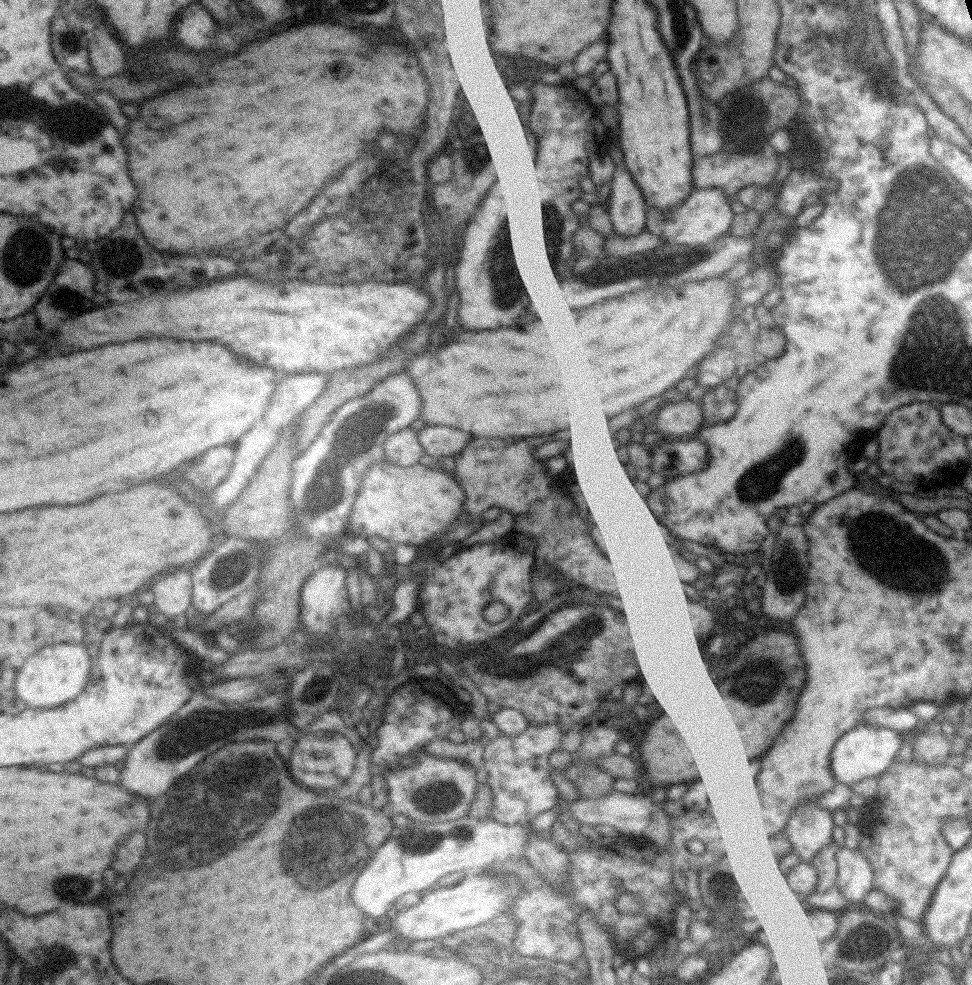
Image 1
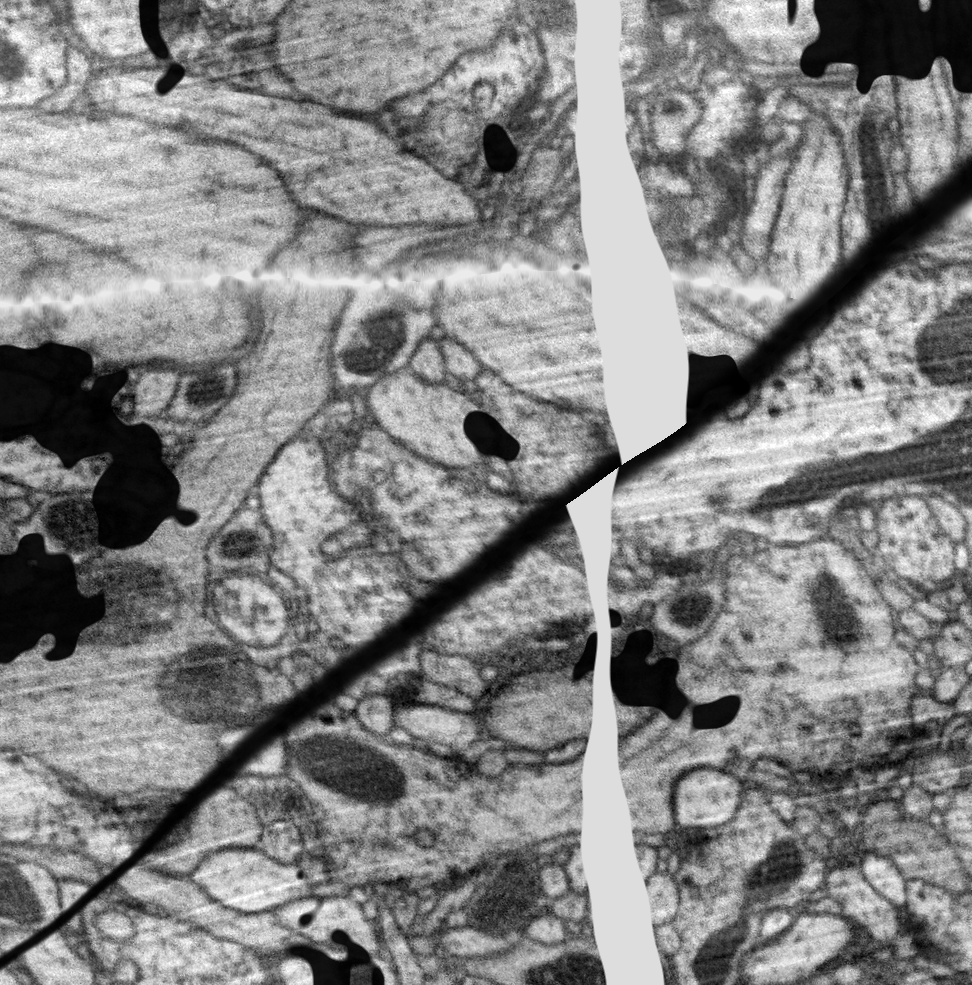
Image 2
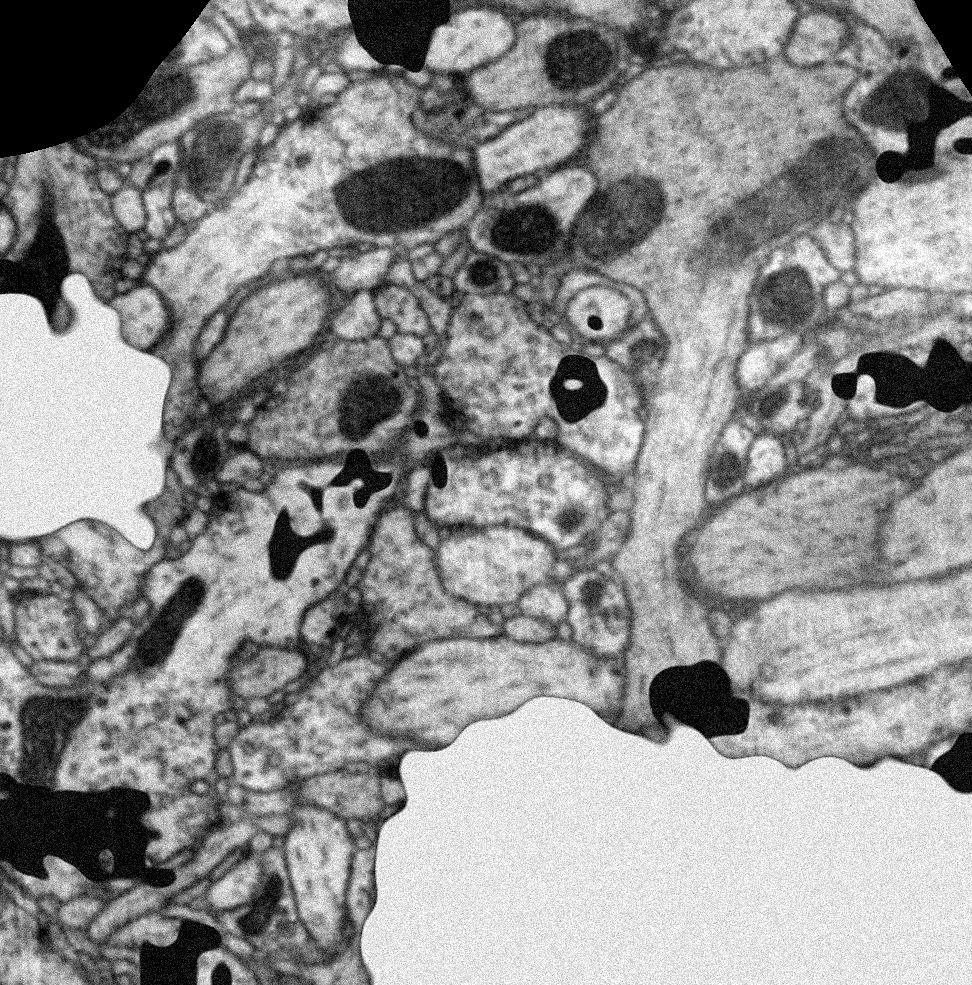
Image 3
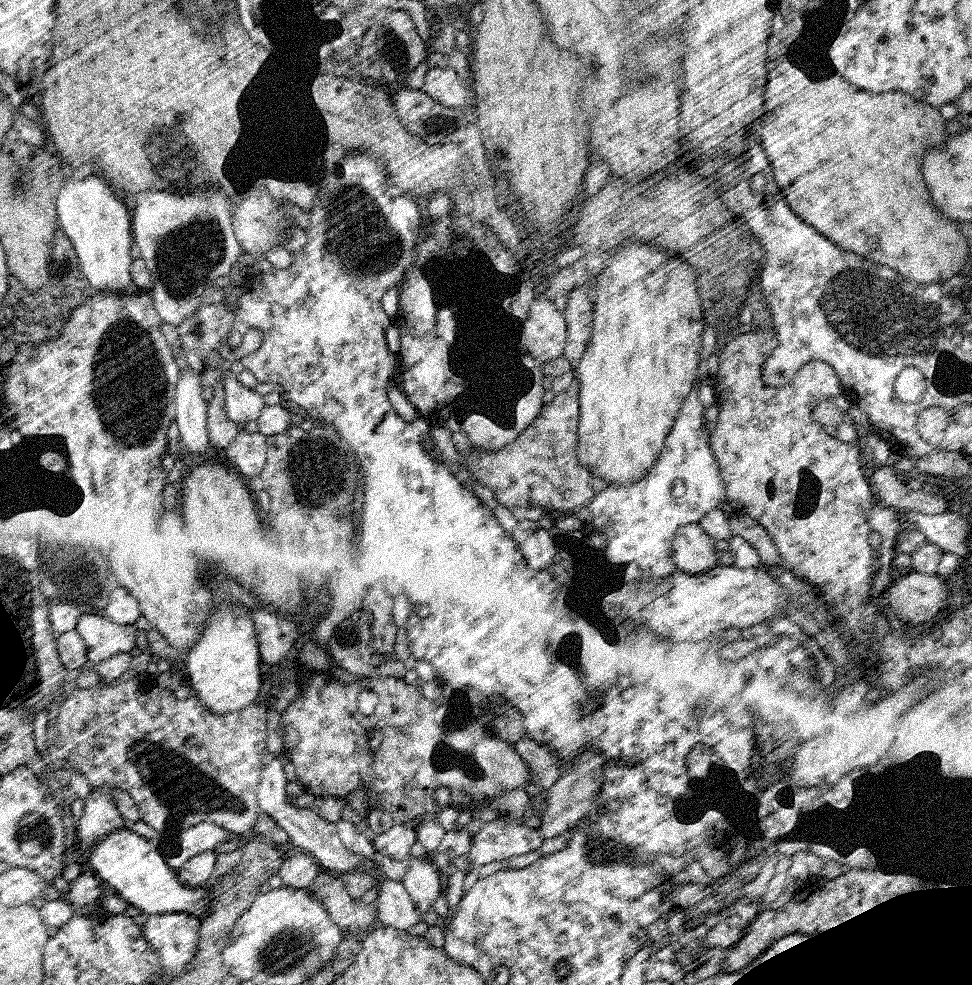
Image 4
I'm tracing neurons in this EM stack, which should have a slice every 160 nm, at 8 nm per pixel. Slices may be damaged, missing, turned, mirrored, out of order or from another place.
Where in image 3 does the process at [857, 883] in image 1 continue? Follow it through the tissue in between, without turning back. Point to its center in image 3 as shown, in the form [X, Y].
[128, 209]

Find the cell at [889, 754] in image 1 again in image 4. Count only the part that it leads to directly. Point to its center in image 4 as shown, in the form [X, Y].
[224, 665]

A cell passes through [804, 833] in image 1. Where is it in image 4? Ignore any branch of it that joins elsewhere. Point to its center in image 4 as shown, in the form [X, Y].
[104, 640]

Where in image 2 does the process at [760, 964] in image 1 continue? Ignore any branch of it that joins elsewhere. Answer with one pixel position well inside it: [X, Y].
[464, 943]

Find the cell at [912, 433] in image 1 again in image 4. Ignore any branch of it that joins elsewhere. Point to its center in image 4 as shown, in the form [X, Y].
[498, 839]

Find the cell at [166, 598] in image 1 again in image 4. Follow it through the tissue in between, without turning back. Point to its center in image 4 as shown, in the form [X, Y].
[443, 86]

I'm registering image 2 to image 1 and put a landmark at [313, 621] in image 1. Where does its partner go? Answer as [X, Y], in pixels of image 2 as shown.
[284, 470]

